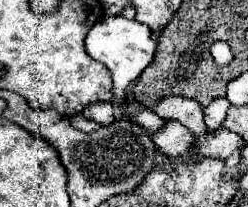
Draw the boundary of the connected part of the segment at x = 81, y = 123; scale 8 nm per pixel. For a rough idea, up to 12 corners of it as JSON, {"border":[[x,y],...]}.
{"border":[[81,114],[71,116],[71,124],[81,132],[95,132],[99,122]]}

